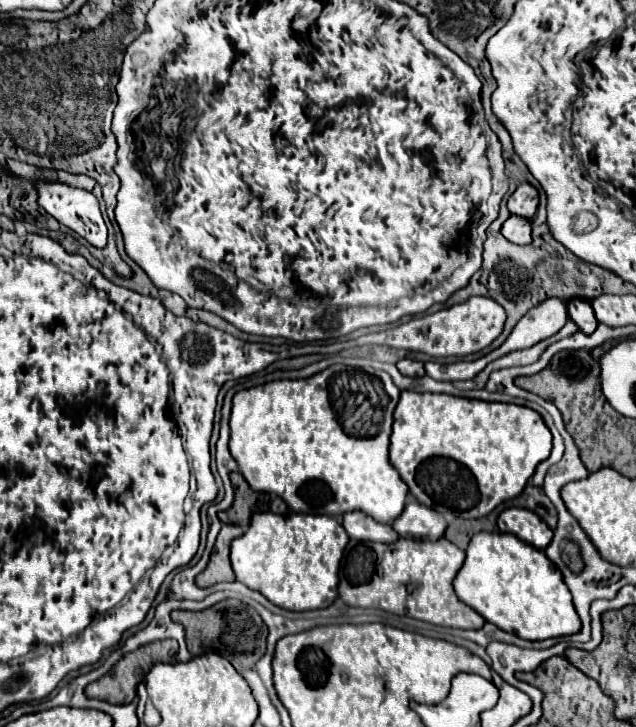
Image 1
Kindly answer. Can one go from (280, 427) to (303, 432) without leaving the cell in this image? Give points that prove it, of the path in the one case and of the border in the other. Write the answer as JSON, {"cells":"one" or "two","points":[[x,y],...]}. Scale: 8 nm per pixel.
{"cells":"one","points":[[284,433]]}

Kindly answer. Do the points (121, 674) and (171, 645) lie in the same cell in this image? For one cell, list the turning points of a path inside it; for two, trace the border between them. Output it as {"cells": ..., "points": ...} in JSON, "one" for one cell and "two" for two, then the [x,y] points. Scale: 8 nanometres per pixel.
{"cells":"one","points":[[145,656]]}

